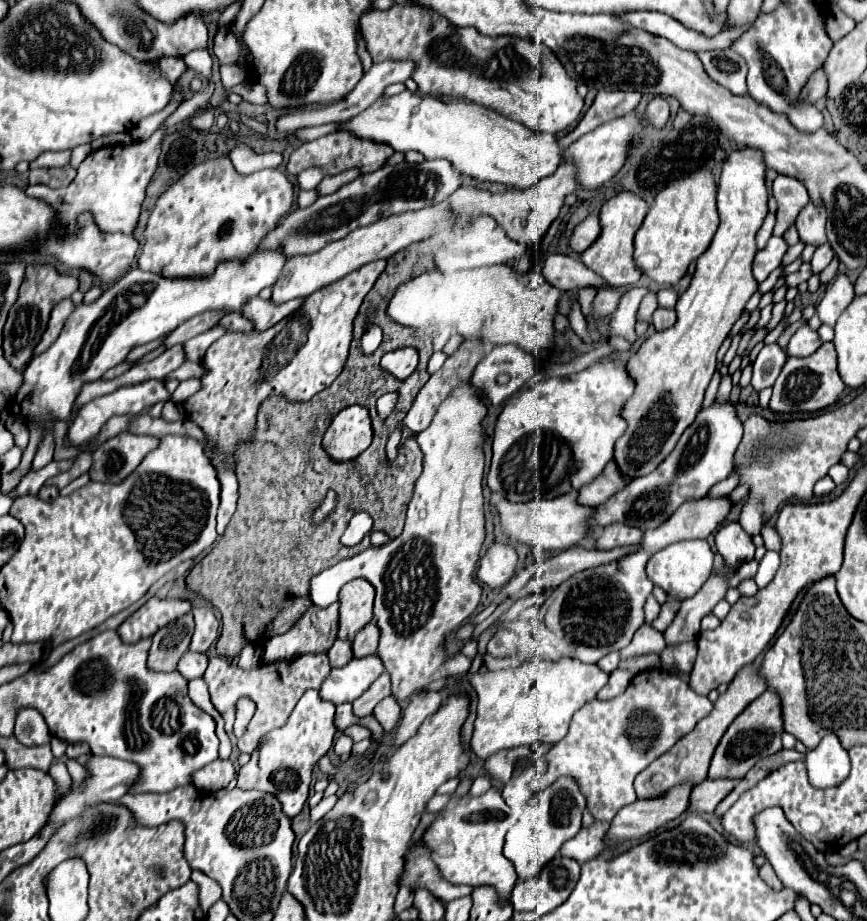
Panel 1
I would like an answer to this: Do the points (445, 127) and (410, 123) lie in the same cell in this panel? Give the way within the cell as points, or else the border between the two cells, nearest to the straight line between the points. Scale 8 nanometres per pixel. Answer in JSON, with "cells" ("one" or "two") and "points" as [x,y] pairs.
{"cells":"one","points":[[427,123]]}

